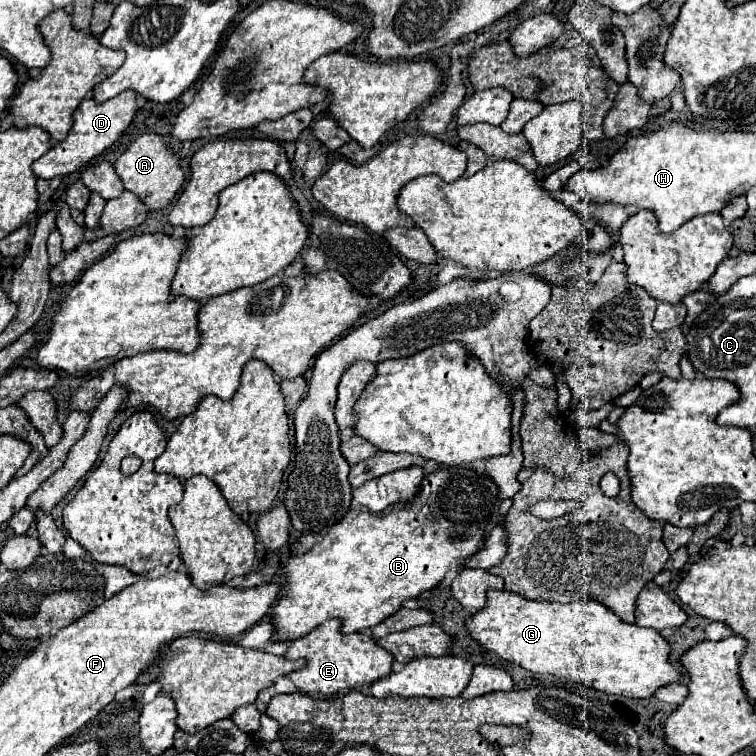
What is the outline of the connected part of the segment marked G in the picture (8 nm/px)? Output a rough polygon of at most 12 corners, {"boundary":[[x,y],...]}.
{"boundary":[[488,591],[466,621],[506,661],[652,697],[682,681],[656,629],[594,599]]}

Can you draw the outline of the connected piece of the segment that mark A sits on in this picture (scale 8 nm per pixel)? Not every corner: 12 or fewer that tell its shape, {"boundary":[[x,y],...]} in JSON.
{"boundary":[[152,131],[114,167],[150,211],[184,185],[180,155]]}

